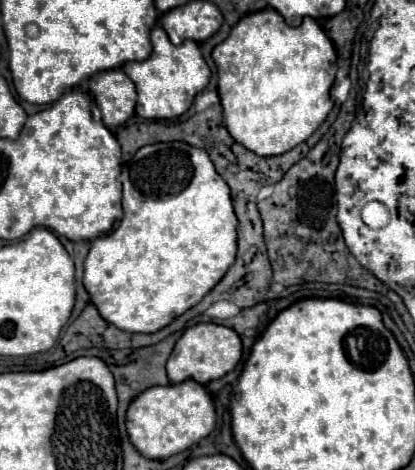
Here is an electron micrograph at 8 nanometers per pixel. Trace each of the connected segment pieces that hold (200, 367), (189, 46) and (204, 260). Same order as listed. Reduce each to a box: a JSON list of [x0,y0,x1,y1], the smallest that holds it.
[[167,324,241,384],[125,24,211,120],[83,142,237,332]]

